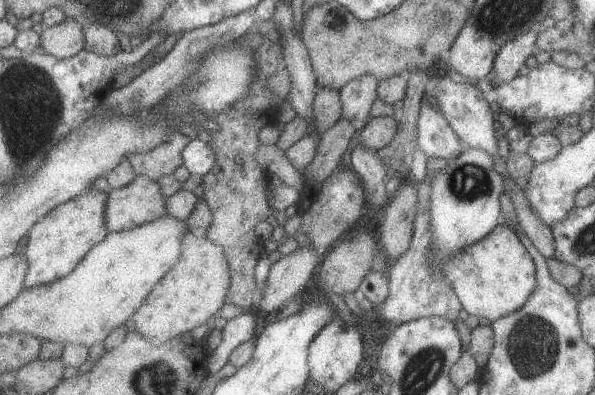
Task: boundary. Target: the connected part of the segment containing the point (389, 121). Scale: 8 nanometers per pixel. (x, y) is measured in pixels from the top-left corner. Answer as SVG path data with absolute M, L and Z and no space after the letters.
M393 116L371 118L357 137L357 144L363 144L372 150L379 150L397 139L400 121Z

